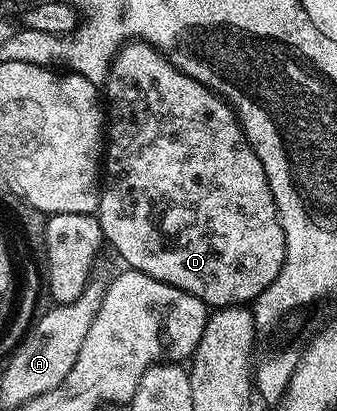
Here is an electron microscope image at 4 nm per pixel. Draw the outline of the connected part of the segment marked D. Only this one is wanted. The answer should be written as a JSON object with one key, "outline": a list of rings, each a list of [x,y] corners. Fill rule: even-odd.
{"outline":[[[130,41],[117,52],[113,64],[103,84],[103,107],[107,112],[107,142],[103,147],[103,186],[101,200],[95,212],[101,222],[101,234],[104,242],[117,250],[126,268],[142,271],[167,285],[175,285],[203,301],[206,307],[236,307],[252,304],[254,299],[279,277],[285,260],[285,238],[281,222],[277,216],[275,197],[271,193],[271,185],[267,181],[267,173],[263,173],[263,165],[259,157],[255,157],[255,149],[247,141],[244,129],[237,121],[237,114],[232,107],[216,95],[209,87],[199,81],[187,77],[179,69],[175,69],[164,58],[160,51],[147,43]]]}

